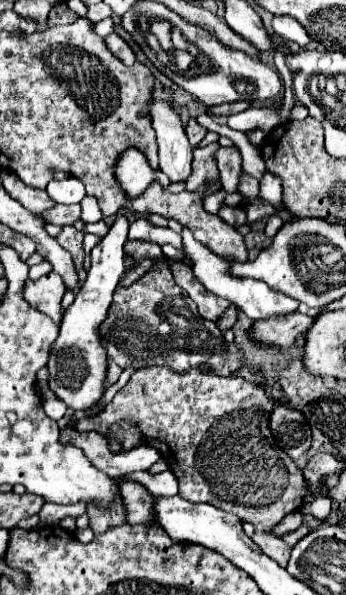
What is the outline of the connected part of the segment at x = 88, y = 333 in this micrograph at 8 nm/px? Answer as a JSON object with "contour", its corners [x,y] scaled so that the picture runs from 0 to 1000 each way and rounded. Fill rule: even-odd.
{"contour":[[[341,363],[318,380],[312,393],[283,407],[283,413],[260,424],[260,454],[254,471],[220,494],[220,504],[197,521],[185,521],[185,534],[173,545],[173,565],[156,575],[145,592],[139,618],[145,618],[145,655],[191,676],[191,682],[214,689],[254,689],[272,682],[301,659],[301,635],[306,635],[306,588],[289,578],[283,548],[306,534],[312,514],[324,511],[324,494],[335,477],[364,457],[358,447],[358,424],[353,413],[370,403],[376,373],[364,363]]]}

